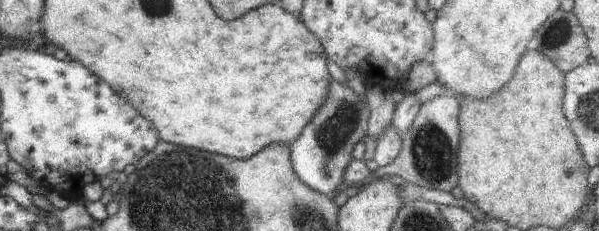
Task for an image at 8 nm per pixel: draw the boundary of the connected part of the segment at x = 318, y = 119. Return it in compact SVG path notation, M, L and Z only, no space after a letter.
M330 79L328 83L328 101L324 108L318 109L314 119L306 125L300 137L289 144L292 169L296 177L314 189L314 192L332 197L344 181L344 171L353 160L354 145L366 135L369 123L369 108L366 99L362 99L347 84Z

